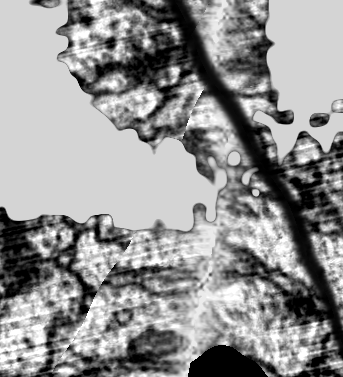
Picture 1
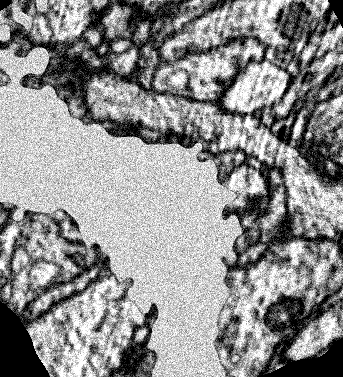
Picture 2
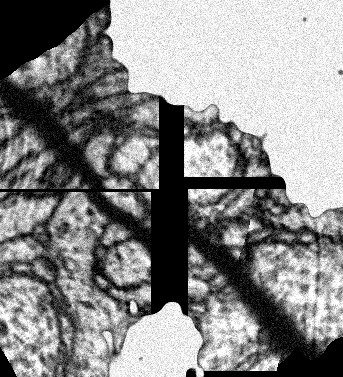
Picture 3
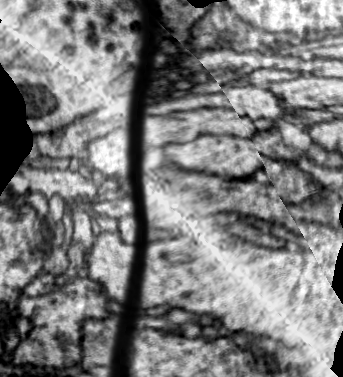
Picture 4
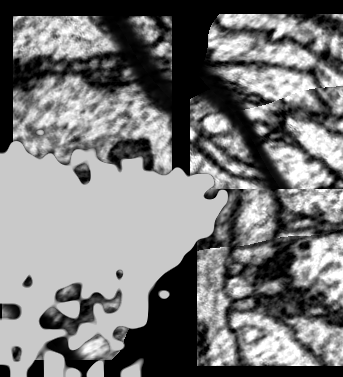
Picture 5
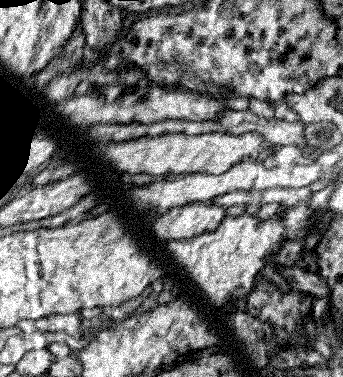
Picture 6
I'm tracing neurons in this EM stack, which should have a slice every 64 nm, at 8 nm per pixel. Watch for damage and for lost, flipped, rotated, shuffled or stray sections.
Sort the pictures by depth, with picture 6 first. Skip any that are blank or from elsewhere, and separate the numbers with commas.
6, 4, 1, 5, 2, 3

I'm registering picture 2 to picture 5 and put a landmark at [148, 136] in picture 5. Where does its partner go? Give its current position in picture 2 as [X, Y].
[276, 288]

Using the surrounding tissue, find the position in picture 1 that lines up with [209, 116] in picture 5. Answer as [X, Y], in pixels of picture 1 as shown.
[334, 199]

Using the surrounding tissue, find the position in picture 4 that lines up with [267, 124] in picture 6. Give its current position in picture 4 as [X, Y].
[108, 126]

